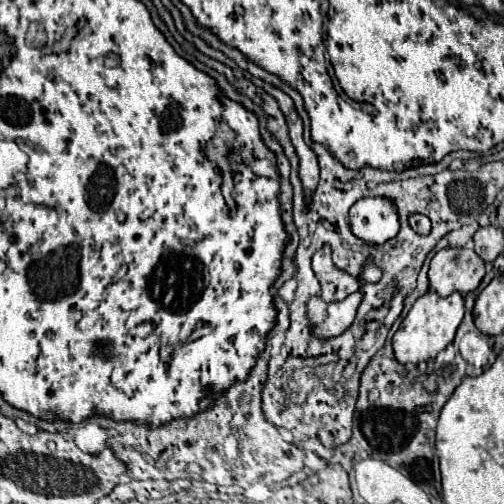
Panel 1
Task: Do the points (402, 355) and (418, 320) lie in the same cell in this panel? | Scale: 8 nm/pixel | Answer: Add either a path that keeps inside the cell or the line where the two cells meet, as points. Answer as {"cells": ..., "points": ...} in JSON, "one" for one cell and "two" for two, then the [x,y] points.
{"cells":"one","points":[[400,353],[418,335]]}

